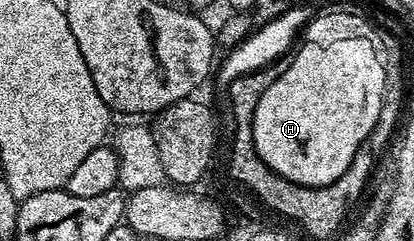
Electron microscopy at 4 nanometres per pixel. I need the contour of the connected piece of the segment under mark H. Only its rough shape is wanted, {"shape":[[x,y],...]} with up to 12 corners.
{"shape":[[363,43],[295,52],[253,116],[259,159],[314,189],[368,142]]}

